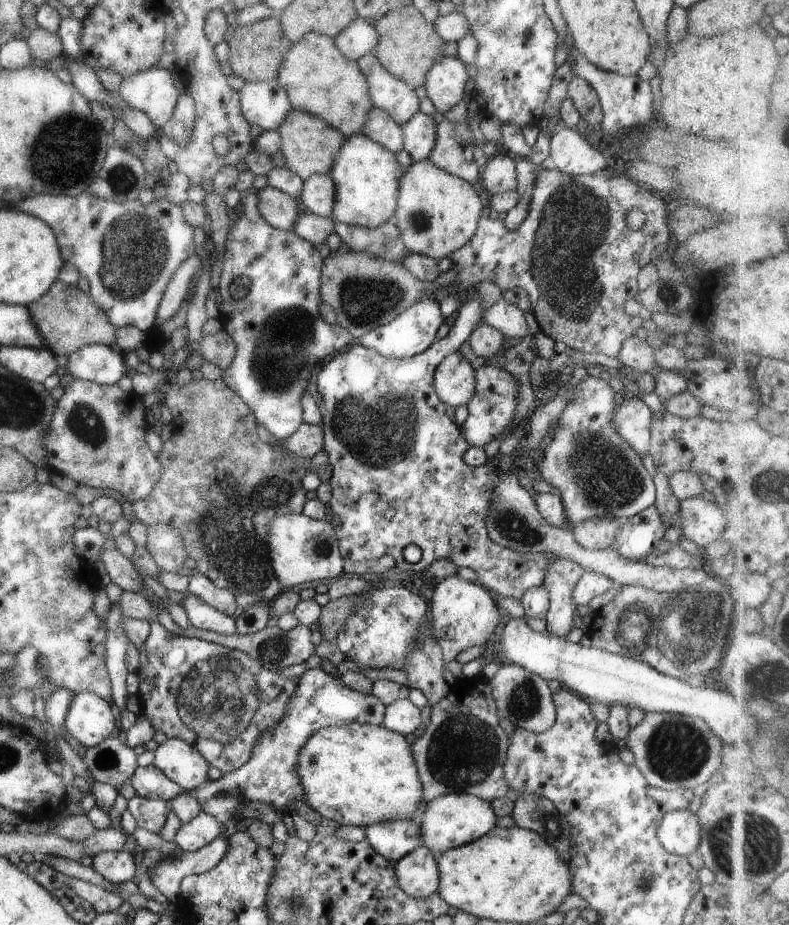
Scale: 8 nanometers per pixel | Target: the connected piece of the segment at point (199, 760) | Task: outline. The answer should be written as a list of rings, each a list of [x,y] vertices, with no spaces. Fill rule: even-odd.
[[[170,738],[159,744],[154,756],[153,765],[180,788],[196,790],[210,780],[210,764],[202,754],[180,738]]]

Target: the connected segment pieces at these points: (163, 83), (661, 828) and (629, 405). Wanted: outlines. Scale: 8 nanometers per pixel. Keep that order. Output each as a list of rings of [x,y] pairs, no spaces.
[[[157,67],[142,71],[123,78],[118,93],[130,108],[144,112],[157,127],[165,128],[178,100],[174,75]]]
[[[688,809],[669,810],[658,824],[658,840],[668,852],[688,857],[697,851],[702,826],[698,816]]]
[[[642,399],[624,400],[614,412],[614,426],[622,442],[628,444],[640,458],[650,452],[650,436],[653,412]]]

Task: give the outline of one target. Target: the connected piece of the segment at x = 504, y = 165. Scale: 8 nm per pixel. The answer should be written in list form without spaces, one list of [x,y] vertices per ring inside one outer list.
[[[494,155],[483,168],[478,185],[484,196],[516,191],[516,167],[511,155]]]

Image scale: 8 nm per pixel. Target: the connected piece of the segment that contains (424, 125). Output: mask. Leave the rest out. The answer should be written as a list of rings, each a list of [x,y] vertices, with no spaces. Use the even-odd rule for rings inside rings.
[[[421,111],[416,112],[408,122],[402,125],[403,150],[408,152],[415,162],[429,158],[429,154],[436,144],[436,126],[432,117]]]

